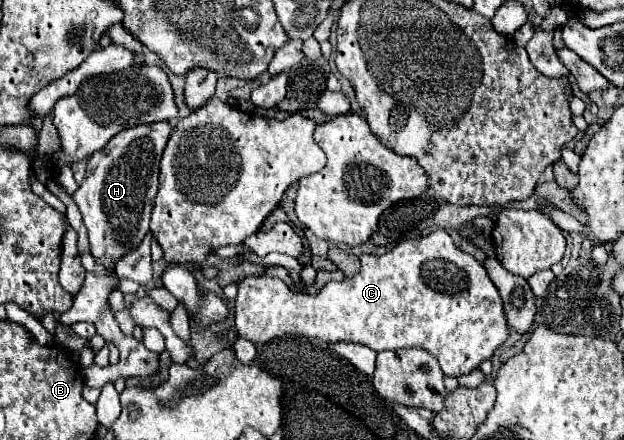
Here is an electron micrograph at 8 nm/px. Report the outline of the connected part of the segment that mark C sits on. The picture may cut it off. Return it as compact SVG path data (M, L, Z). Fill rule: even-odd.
M435 230L417 240L399 242L391 252L381 256L361 254L361 270L343 282L329 282L317 294L293 292L283 280L273 276L255 276L239 282L235 304L235 326L241 338L253 344L265 344L273 338L319 338L323 342L353 342L371 350L399 350L421 346L437 358L445 376L461 376L479 368L483 360L507 340L507 320L503 314L501 296L489 280L481 262L471 254L461 252L445 230Z

